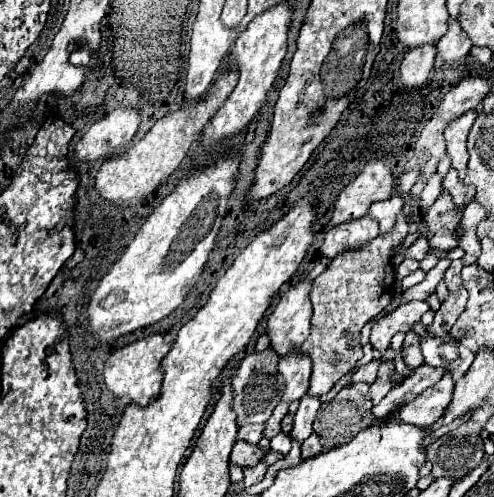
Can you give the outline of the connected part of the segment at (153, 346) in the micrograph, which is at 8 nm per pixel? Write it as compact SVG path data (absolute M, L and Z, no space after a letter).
M155 333L143 339L137 339L125 347L115 349L109 359L105 361L105 385L111 393L115 393L117 397L125 397L129 395L133 403L137 405L147 405L149 399L153 399L155 395L159 395L161 389L161 381L163 381L163 371L161 371L161 359L169 353L169 343L165 341L163 335Z

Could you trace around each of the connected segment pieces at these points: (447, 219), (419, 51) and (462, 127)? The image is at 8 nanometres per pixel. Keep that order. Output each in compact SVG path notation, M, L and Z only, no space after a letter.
M447 191L441 193L427 211L427 225L429 225L427 239L433 249L449 251L457 247L457 231L461 217L463 209L453 203Z
M427 43L411 49L403 63L401 63L401 81L405 87L419 87L429 79L429 73L433 69L433 61L437 55L437 43Z
M471 109L463 113L461 117L453 119L445 127L445 141L447 141L447 153L451 155L453 167L459 171L459 179L465 179L467 173L467 135L471 129L471 123L475 121L477 111Z

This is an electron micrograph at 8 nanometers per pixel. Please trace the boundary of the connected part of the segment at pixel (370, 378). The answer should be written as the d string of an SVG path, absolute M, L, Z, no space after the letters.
M371 361L363 367L359 367L359 371L353 375L353 381L365 381L365 383L373 383L377 379L377 367L379 367L379 361Z

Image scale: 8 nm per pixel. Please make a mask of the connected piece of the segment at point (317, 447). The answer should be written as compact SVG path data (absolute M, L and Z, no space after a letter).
M313 433L309 439L305 439L303 441L303 445L301 445L301 451L303 451L303 459L309 459L309 457L313 457L313 455L317 455L317 453L321 453L321 443L319 443L319 439L317 439L317 435Z

